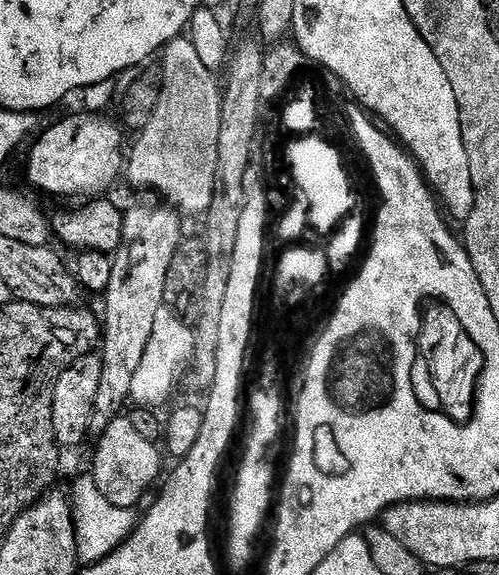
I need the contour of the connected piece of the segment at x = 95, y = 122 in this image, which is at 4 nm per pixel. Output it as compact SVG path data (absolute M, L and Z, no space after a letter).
M76 113L63 119L38 134L39 142L27 157L28 179L41 192L55 197L79 199L79 189L99 189L106 194L115 185L115 169L121 169L119 158L125 154L124 130L118 124L115 126L107 115L99 113Z

